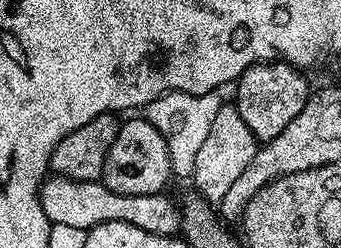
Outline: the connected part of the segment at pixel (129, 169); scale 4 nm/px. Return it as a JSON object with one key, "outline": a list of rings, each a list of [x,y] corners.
{"outline":[[[144,118],[125,120],[119,134],[115,134],[115,142],[111,142],[111,150],[107,150],[107,162],[103,162],[100,183],[105,184],[115,194],[155,194],[164,193],[173,176],[171,154],[167,150],[167,142],[159,130]]]}

